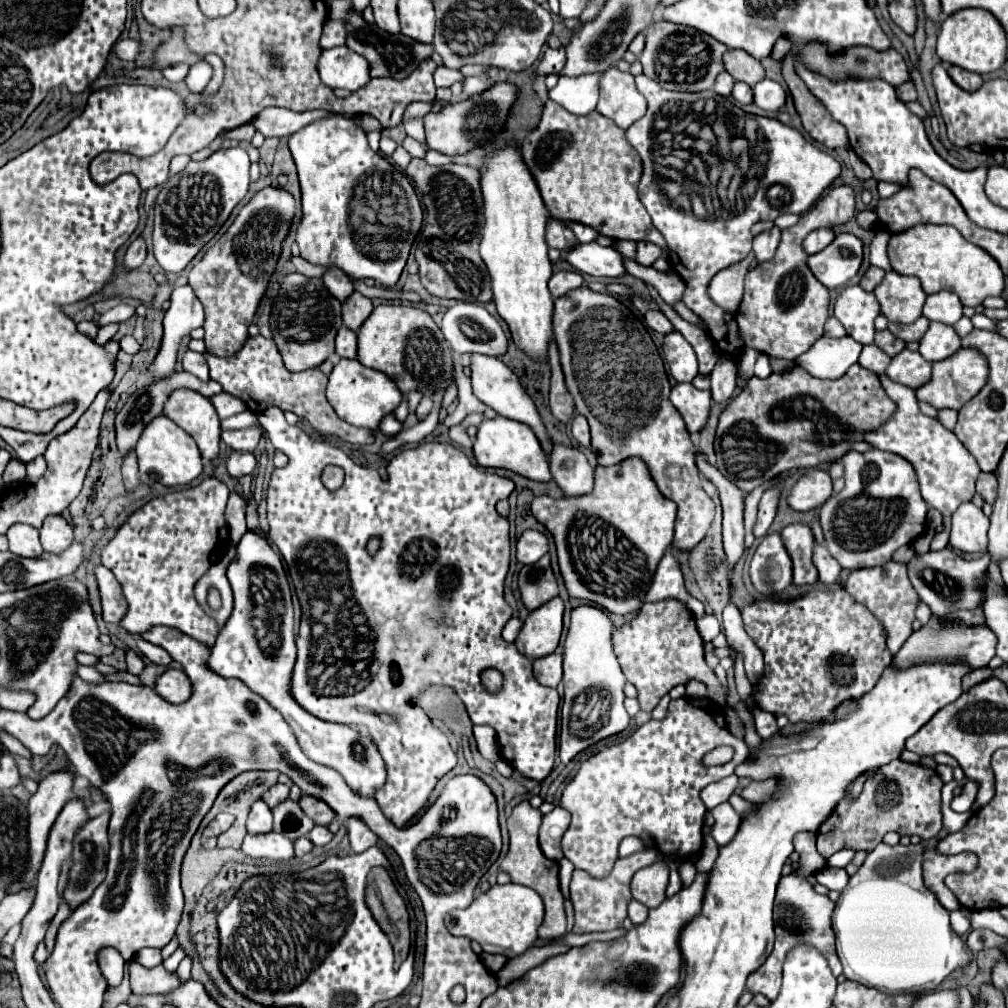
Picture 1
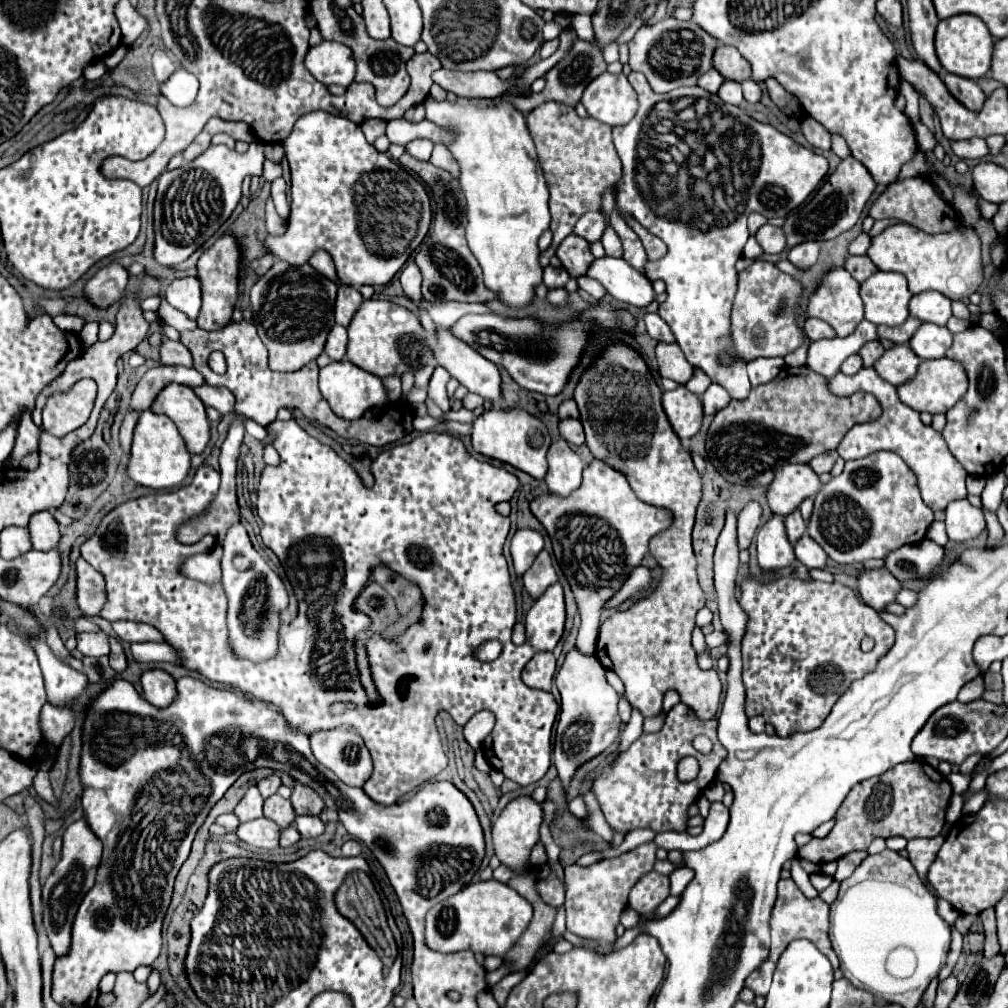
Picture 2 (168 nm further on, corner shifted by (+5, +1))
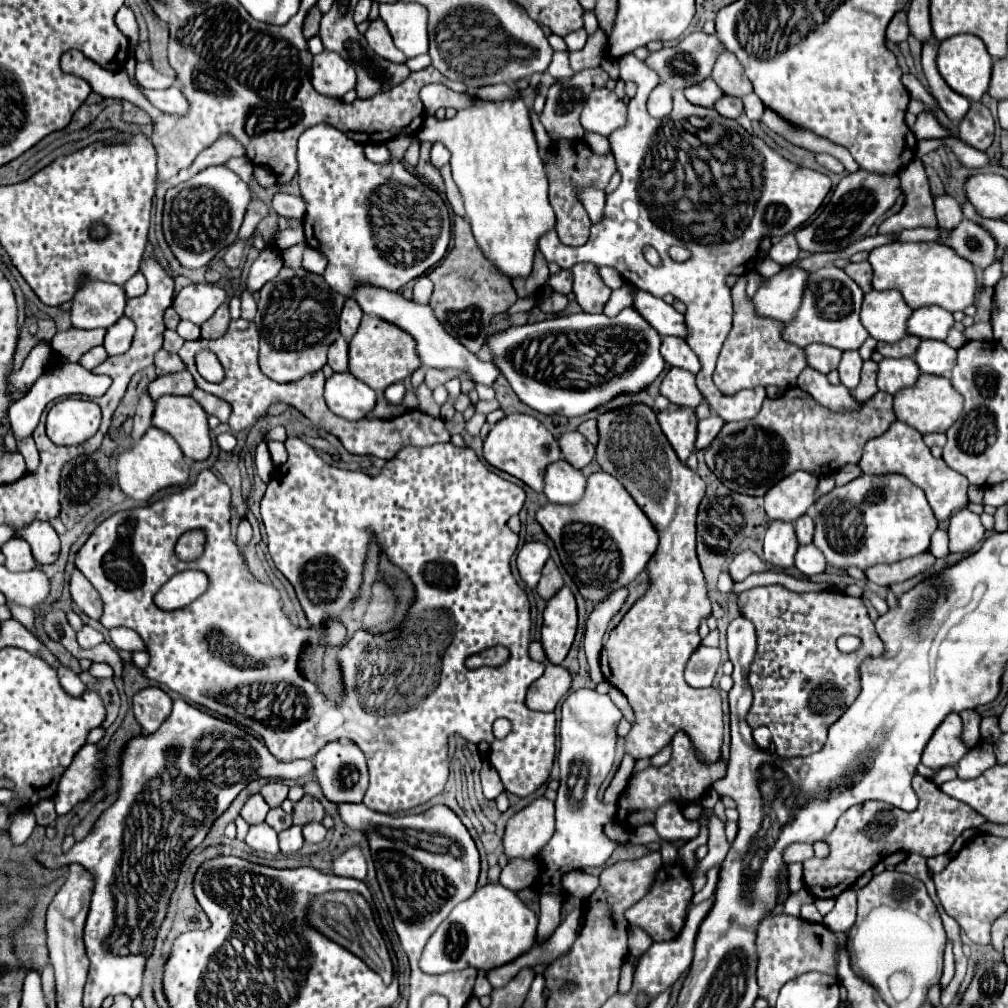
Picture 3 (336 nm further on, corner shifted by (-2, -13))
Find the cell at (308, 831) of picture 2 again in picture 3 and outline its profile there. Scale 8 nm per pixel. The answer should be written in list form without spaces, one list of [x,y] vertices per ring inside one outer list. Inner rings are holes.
[[[308,823],[302,827],[306,843],[322,843],[326,837],[326,827],[322,823]]]

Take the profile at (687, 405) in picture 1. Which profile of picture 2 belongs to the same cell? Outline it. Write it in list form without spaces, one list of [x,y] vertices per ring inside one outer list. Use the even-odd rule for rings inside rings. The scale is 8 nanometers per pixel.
[[[683,385],[673,391],[663,391],[663,409],[679,439],[691,439],[701,429],[703,405],[701,399]]]

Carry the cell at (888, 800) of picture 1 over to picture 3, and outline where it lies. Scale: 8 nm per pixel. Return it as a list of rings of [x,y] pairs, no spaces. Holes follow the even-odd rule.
[[[916,775],[912,787],[918,795],[918,809],[902,811],[898,807],[884,809],[880,801],[866,801],[862,805],[850,807],[836,823],[832,835],[828,835],[830,855],[826,859],[804,861],[804,883],[814,897],[838,897],[844,889],[850,889],[854,881],[868,869],[872,869],[880,859],[890,853],[918,853],[924,857],[934,857],[948,853],[956,837],[970,827],[980,827],[986,819],[972,811],[966,803],[944,795],[934,781]]]

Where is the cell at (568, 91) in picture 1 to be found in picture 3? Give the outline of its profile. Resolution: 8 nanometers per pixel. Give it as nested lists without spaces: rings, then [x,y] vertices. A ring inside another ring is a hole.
[[[586,132],[584,138],[590,145],[592,151],[598,151],[598,153],[604,153],[604,151],[608,151],[608,149],[610,149],[610,144],[608,139],[597,133]]]

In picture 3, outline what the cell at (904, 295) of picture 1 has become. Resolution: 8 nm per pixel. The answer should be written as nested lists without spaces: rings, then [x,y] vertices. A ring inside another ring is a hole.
[[[870,291],[864,295],[860,319],[876,341],[896,343],[906,335],[906,323],[912,309],[900,291]]]

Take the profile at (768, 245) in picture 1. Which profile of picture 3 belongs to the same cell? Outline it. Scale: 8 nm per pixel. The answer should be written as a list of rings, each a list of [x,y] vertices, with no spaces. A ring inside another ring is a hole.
[[[792,233],[786,235],[786,237],[782,237],[778,243],[774,243],[772,249],[770,249],[770,253],[768,253],[768,257],[772,261],[776,261],[778,265],[782,265],[782,267],[788,267],[788,265],[796,263],[798,255],[800,255],[800,249],[798,249],[798,243],[796,243],[796,239],[794,239]]]

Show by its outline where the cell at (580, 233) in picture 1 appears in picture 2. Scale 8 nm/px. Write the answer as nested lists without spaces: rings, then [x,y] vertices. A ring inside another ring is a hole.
[[[425,101],[425,119],[433,121],[437,127],[451,131],[455,137],[447,143],[453,159],[459,165],[459,185],[465,195],[467,207],[467,243],[473,255],[477,257],[485,285],[499,293],[499,297],[509,307],[525,307],[535,297],[535,285],[543,281],[543,267],[539,265],[539,247],[537,241],[543,231],[549,229],[549,191],[545,185],[543,169],[537,159],[533,139],[527,129],[525,115],[517,111],[511,103],[497,105],[469,105],[449,103],[449,101]]]

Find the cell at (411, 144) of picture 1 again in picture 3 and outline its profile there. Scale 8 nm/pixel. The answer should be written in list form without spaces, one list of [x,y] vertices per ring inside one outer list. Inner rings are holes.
[[[434,143],[434,145],[432,145],[432,151],[430,151],[430,161],[432,161],[434,167],[440,169],[442,165],[446,165],[446,163],[450,161],[448,149],[446,149],[442,143]]]

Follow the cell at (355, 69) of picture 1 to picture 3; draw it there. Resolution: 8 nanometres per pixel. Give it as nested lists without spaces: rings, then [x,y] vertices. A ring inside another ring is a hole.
[[[322,51],[314,57],[312,85],[320,95],[340,99],[356,87],[356,71],[338,53]]]

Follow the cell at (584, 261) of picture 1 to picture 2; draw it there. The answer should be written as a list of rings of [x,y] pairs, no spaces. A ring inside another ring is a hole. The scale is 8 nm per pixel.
[[[595,259],[587,275],[597,279],[609,291],[609,295],[621,303],[645,309],[655,301],[651,281],[641,271],[633,269],[625,259]]]

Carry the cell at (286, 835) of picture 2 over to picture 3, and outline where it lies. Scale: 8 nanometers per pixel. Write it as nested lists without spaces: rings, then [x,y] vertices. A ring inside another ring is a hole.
[[[290,827],[288,831],[282,831],[278,833],[278,839],[280,839],[280,851],[284,855],[290,855],[290,853],[296,853],[302,849],[304,845],[304,839],[302,839],[302,827]]]

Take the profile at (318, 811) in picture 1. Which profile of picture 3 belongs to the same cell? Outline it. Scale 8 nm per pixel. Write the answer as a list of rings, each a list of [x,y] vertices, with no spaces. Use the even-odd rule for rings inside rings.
[[[304,795],[298,803],[294,803],[294,825],[306,825],[306,823],[312,823],[312,821],[322,821],[326,815],[322,803],[318,799],[314,799],[312,795]]]

